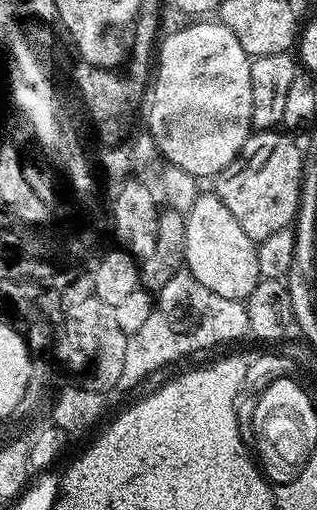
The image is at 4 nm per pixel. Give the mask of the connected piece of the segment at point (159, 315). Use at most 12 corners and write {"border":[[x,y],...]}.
{"border":[[186,269],[127,338],[148,375],[240,333],[240,304]]}

